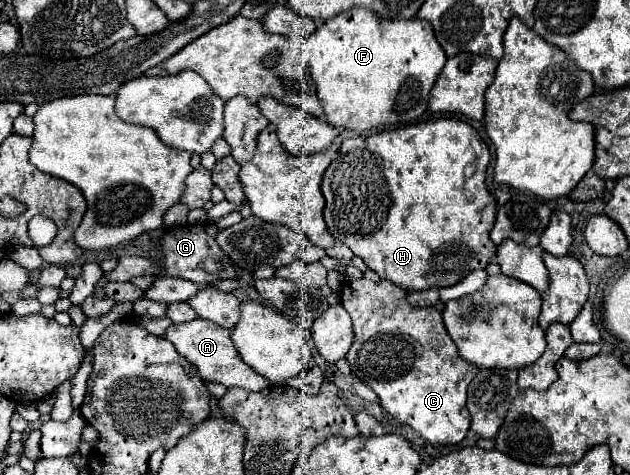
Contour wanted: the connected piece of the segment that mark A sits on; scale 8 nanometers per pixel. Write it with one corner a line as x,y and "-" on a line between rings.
194,319
190,323
170,325
164,337
176,347
176,351
182,357
186,357
196,367
198,375
204,381
220,383
224,387
242,387
246,391
262,391
264,387
268,387
268,381
262,375
258,375
256,371
252,371
252,367
248,367
240,359
230,331
212,323
212,321
208,321
208,319

